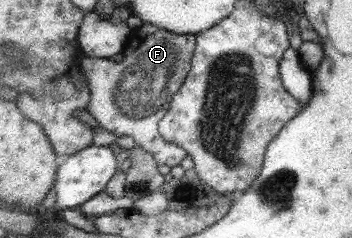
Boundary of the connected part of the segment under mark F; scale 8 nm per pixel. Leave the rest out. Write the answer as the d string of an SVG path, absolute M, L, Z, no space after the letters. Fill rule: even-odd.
M143 23L132 31L129 46L122 50L123 58L97 58L85 57L79 61L80 70L87 76L92 89L91 101L87 112L107 132L119 136L131 136L136 145L149 152L157 161L157 164L165 166L177 166L188 157L188 152L176 143L169 143L161 137L157 131L158 122L172 107L172 99L184 85L187 74L192 70L193 53L196 50L196 35L177 34L161 29L149 23Z

